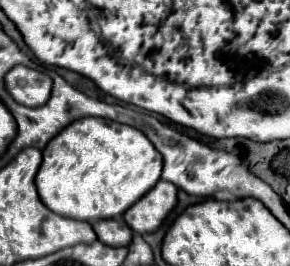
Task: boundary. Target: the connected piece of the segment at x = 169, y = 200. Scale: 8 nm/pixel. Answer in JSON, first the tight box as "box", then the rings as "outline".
{"box":[124,180,178,234],"outline":[[[160,180],[154,190],[150,190],[134,206],[130,206],[130,210],[124,212],[124,220],[138,234],[156,232],[164,224],[166,216],[176,208],[176,204],[178,188],[172,182]]]}

